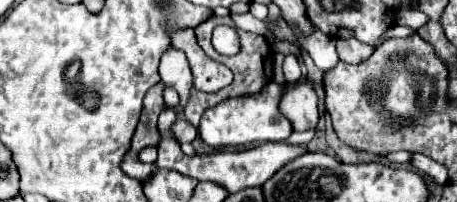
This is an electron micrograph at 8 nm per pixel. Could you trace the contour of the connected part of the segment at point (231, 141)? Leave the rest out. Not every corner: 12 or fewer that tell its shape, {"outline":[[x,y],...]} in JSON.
{"outline":[[283,85],[233,97],[199,123],[211,147],[285,141]]}

